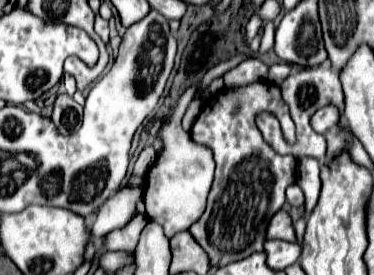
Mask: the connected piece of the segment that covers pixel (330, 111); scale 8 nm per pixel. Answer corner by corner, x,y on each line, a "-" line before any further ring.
324,106
312,116
312,128
320,134
336,128
340,122
340,110
336,106

